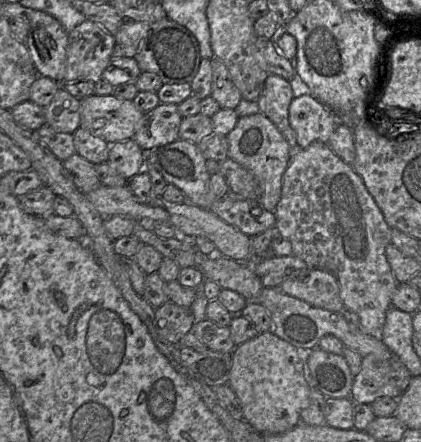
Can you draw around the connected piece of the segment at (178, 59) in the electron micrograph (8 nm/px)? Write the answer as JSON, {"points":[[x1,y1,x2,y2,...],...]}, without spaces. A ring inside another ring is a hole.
{"points":[[168,18,157,22,124,20,114,37,125,57,135,59,141,72,158,75,163,84,190,83,198,72,202,57,197,39,187,28]]}

